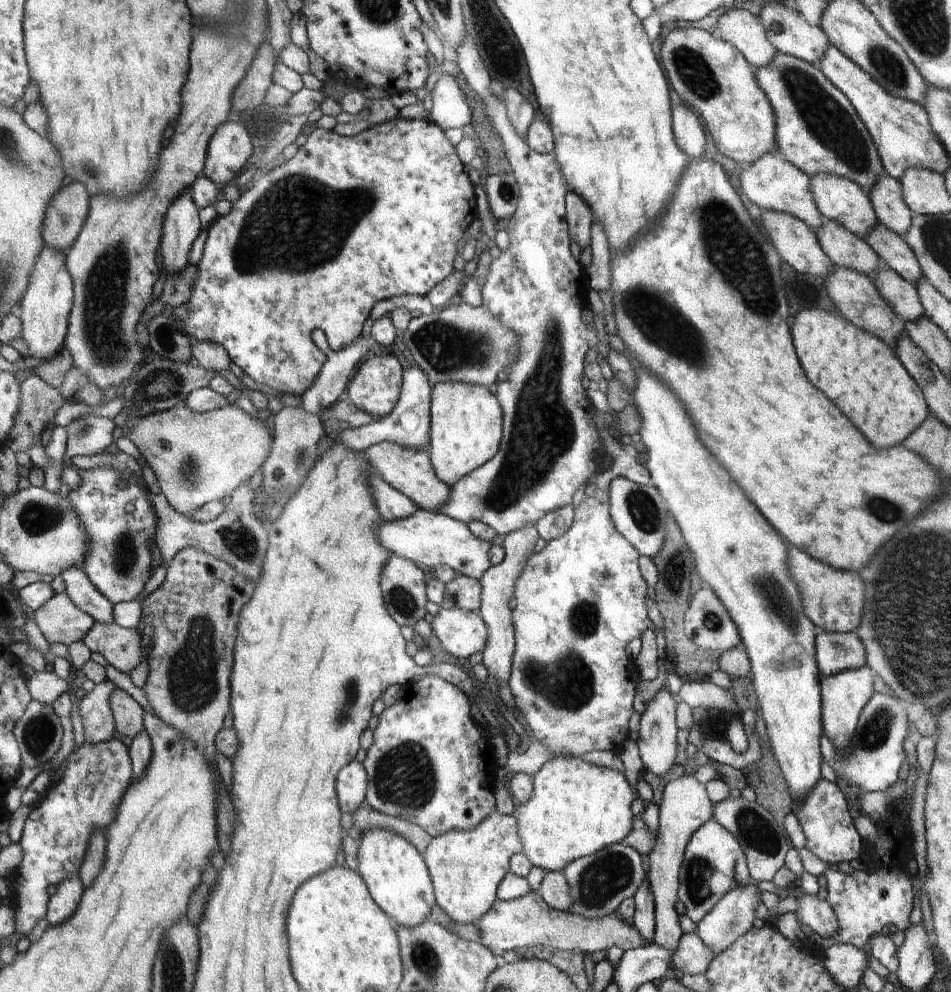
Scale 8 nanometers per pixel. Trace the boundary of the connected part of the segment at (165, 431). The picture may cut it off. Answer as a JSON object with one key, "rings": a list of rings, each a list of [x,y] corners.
{"rings":[[[234,404],[206,412],[192,412],[192,408],[179,405],[150,414],[129,427],[129,438],[153,469],[162,494],[191,519],[209,502],[233,496],[242,482],[264,467],[273,452],[273,437],[265,421],[252,418]]]}

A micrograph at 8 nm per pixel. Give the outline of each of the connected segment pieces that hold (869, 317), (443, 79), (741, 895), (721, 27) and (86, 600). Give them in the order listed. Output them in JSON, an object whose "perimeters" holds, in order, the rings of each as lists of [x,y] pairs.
{"perimeters":[[[[834,266],[832,274],[826,276],[824,285],[830,300],[840,310],[842,316],[858,328],[882,339],[890,347],[894,347],[894,336],[900,336],[905,330],[902,319],[886,304],[885,298],[878,292],[878,287],[873,283],[872,278],[844,266]]],[[[440,72],[431,90],[433,106],[428,120],[437,123],[442,130],[461,128],[471,124],[475,115],[466,100],[466,94],[458,86],[453,75]]],[[[753,880],[745,887],[730,889],[698,922],[696,934],[700,936],[700,940],[712,950],[712,954],[716,956],[720,951],[726,950],[729,944],[736,942],[736,938],[740,937],[744,932],[748,932],[748,928],[754,926],[754,918],[756,918],[756,906],[760,902],[758,897],[757,886]]],[[[728,10],[720,16],[716,28],[716,34],[735,46],[753,68],[768,66],[778,54],[760,19],[747,10]]],[[[72,566],[62,575],[70,598],[104,624],[116,622],[115,604],[92,582],[85,568]]]]}

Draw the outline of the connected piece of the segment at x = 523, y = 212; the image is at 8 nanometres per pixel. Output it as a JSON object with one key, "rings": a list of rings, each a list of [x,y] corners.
{"rings":[[[466,34],[466,36],[464,36],[464,40],[460,42],[460,48],[458,48],[456,56],[456,62],[458,64],[458,68],[462,71],[462,74],[464,74],[464,80],[466,80],[466,82],[468,82],[468,86],[470,86],[470,88],[472,88],[472,90],[482,98],[482,102],[484,102],[484,106],[486,106],[483,114],[491,120],[495,135],[500,137],[503,150],[507,156],[510,166],[512,167],[513,175],[516,177],[516,182],[519,186],[520,200],[518,201],[517,212],[514,213],[514,216],[510,218],[504,226],[502,226],[502,228],[508,233],[510,246],[508,246],[506,251],[501,253],[498,258],[492,259],[490,271],[486,274],[486,283],[481,289],[481,304],[484,304],[484,306],[490,310],[490,314],[494,314],[494,318],[498,318],[498,322],[503,322],[504,326],[506,326],[506,330],[512,330],[514,334],[518,334],[518,352],[516,352],[516,360],[508,366],[508,370],[510,370],[510,372],[501,377],[498,381],[496,390],[498,402],[501,403],[501,406],[506,406],[506,442],[501,442],[501,450],[498,450],[496,456],[494,456],[490,461],[485,462],[484,465],[474,469],[468,476],[461,478],[460,481],[453,484],[450,489],[450,502],[448,502],[448,504],[444,504],[444,506],[438,510],[438,513],[458,519],[466,525],[474,520],[484,522],[488,524],[488,526],[493,527],[499,540],[507,534],[514,533],[516,530],[524,528],[524,526],[536,524],[540,518],[552,512],[552,510],[561,508],[561,506],[571,502],[574,492],[576,492],[580,486],[584,486],[584,484],[590,480],[590,476],[592,476],[592,474],[596,474],[596,468],[600,470],[600,462],[602,462],[600,436],[598,436],[596,426],[594,426],[594,422],[592,422],[592,412],[590,412],[590,406],[588,406],[590,402],[586,400],[586,396],[584,396],[584,388],[582,388],[582,374],[584,374],[584,360],[586,360],[586,352],[590,350],[590,346],[592,346],[592,344],[594,344],[594,348],[598,348],[598,346],[600,346],[600,340],[598,340],[596,330],[594,330],[594,328],[588,328],[588,326],[584,324],[584,320],[582,320],[582,308],[578,306],[578,302],[580,302],[580,300],[578,300],[578,292],[580,292],[580,290],[584,290],[584,302],[588,304],[588,300],[586,300],[586,288],[588,288],[588,286],[584,284],[584,282],[586,282],[587,272],[584,272],[584,278],[580,280],[580,278],[574,278],[574,274],[572,274],[572,270],[570,270],[570,266],[568,266],[568,264],[572,264],[572,256],[570,256],[570,234],[568,234],[568,211],[565,209],[565,196],[569,192],[569,186],[566,186],[566,179],[562,176],[562,167],[558,164],[555,151],[552,151],[552,154],[538,154],[538,152],[530,150],[530,146],[528,146],[526,140],[524,140],[524,138],[514,130],[514,125],[513,122],[510,122],[505,102],[502,97],[498,98],[494,96],[494,94],[492,94],[492,90],[490,90],[490,76],[488,76],[488,70],[486,70],[486,66],[482,64],[482,58],[478,56],[476,46],[474,46],[474,42],[470,40],[470,36],[468,34]]]}

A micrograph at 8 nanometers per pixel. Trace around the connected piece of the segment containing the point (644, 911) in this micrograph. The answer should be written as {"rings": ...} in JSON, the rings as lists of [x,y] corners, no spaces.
{"rings":[[[648,875],[640,884],[640,888],[636,890],[633,898],[635,899],[635,911],[632,917],[634,928],[640,932],[644,942],[652,944],[654,943],[654,932],[656,932],[654,918],[656,910],[654,910],[654,898],[652,898],[652,892],[648,886]]]}

